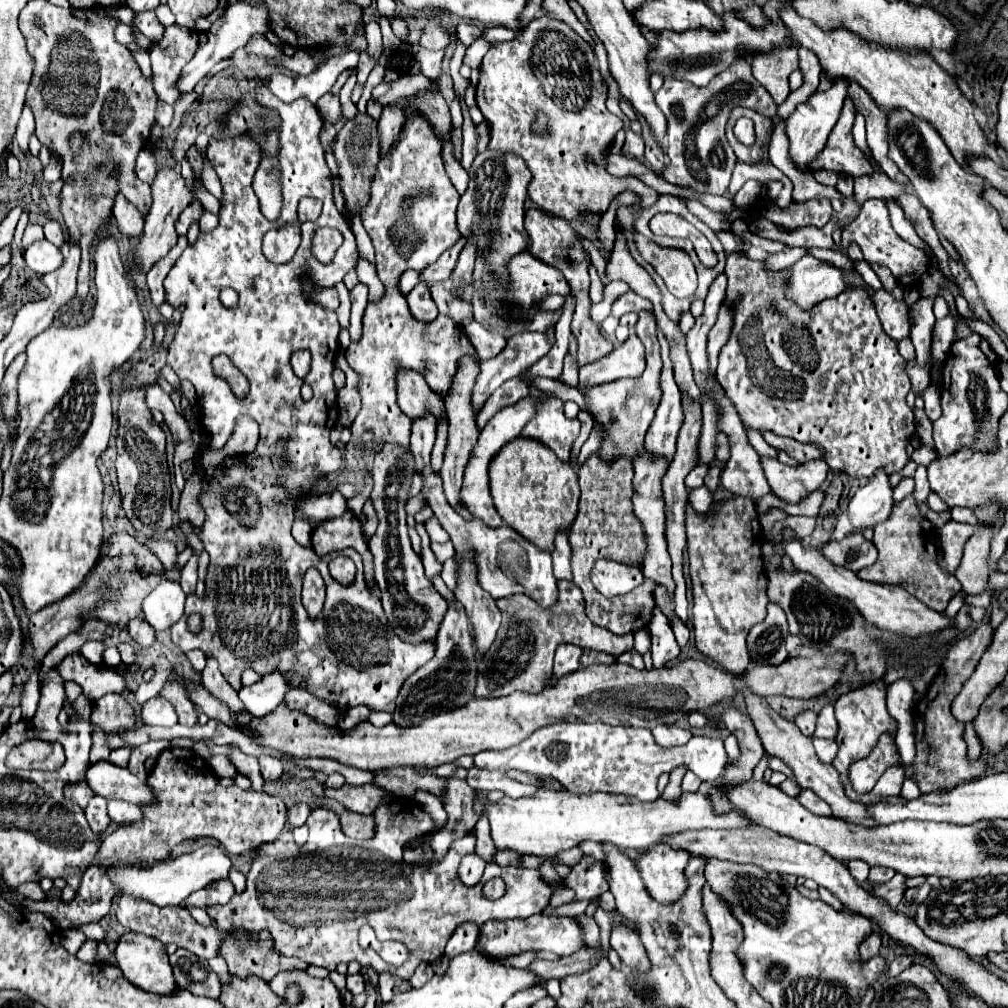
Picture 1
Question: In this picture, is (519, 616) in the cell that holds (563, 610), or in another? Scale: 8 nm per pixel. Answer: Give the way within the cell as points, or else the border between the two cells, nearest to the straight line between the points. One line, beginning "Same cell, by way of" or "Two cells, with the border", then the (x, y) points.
Same cell, by way of (541, 615)

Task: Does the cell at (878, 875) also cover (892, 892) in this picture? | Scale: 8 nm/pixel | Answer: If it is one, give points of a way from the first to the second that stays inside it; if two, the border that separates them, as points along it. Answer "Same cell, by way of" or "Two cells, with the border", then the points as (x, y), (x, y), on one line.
Two cells, with the border (872, 885), (886, 884), (887, 882), (891, 881), (891, 878), (893, 878), (893, 876), (895, 876), (896, 873)

